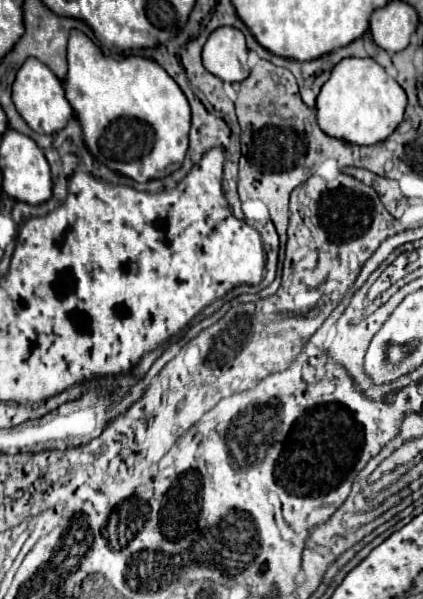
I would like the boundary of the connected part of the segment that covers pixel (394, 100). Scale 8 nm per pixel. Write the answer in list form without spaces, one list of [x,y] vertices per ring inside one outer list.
[[[344,58],[338,62],[330,78],[320,88],[316,98],[316,122],[320,130],[332,138],[346,140],[360,146],[382,142],[402,122],[406,106],[406,94],[402,86],[384,72],[384,68],[372,58]]]

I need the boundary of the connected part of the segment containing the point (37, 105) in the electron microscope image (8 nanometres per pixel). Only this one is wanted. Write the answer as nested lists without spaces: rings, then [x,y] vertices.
[[[26,58],[26,62],[18,68],[16,80],[12,84],[12,100],[26,124],[38,134],[56,134],[72,118],[72,106],[64,96],[62,82],[48,66],[36,58]]]

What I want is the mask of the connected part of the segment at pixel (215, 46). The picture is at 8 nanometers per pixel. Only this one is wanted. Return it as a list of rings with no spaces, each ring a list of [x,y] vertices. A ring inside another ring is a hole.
[[[232,26],[216,28],[202,48],[202,62],[206,70],[224,82],[240,82],[250,74],[246,56],[248,48],[244,34]]]

